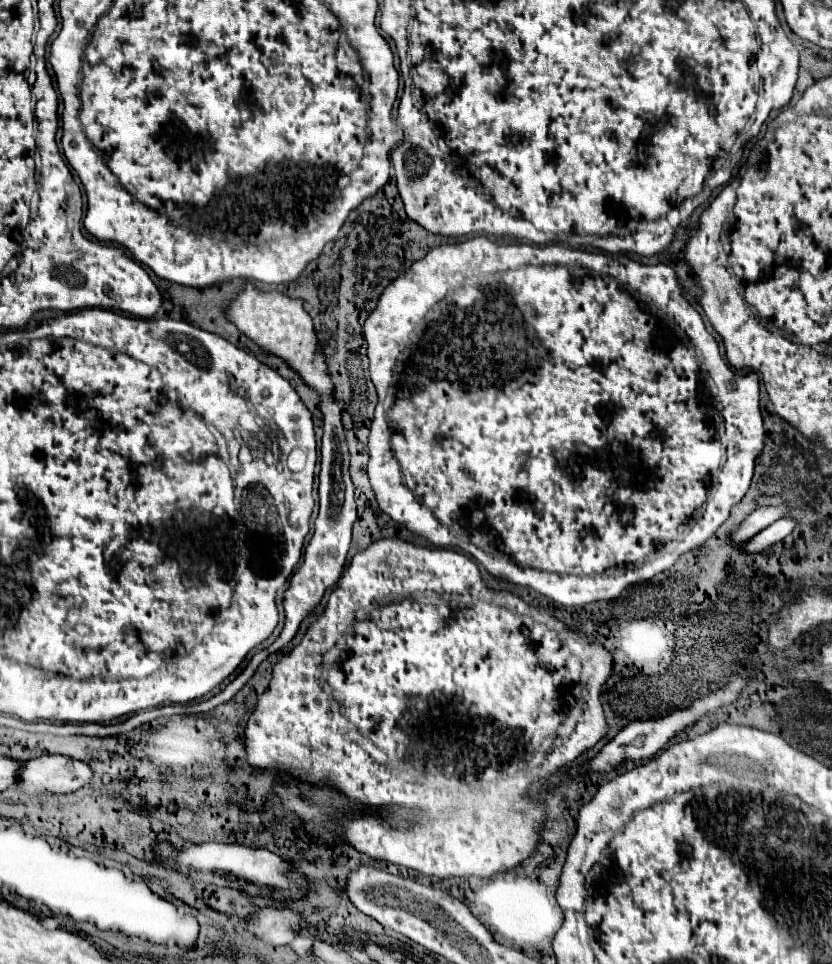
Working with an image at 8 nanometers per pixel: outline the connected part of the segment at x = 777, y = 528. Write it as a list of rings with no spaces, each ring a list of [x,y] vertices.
[[[778,519],[772,525],[768,525],[766,529],[762,529],[758,535],[754,535],[750,541],[746,541],[744,545],[740,545],[740,553],[744,555],[752,555],[752,553],[762,553],[764,549],[768,549],[770,545],[778,543],[780,539],[784,539],[788,533],[792,533],[794,529],[794,521],[792,519]]]

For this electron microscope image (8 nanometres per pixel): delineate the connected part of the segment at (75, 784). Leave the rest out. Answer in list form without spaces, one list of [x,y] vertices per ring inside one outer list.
[[[42,755],[22,765],[20,777],[24,793],[66,793],[88,785],[92,769],[84,761],[66,755]]]

